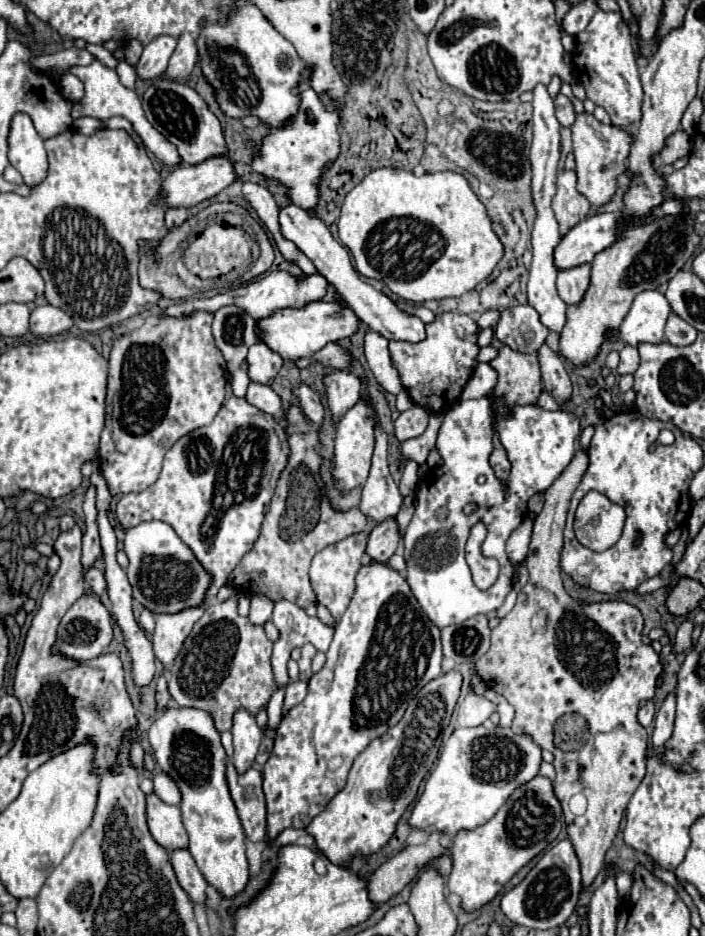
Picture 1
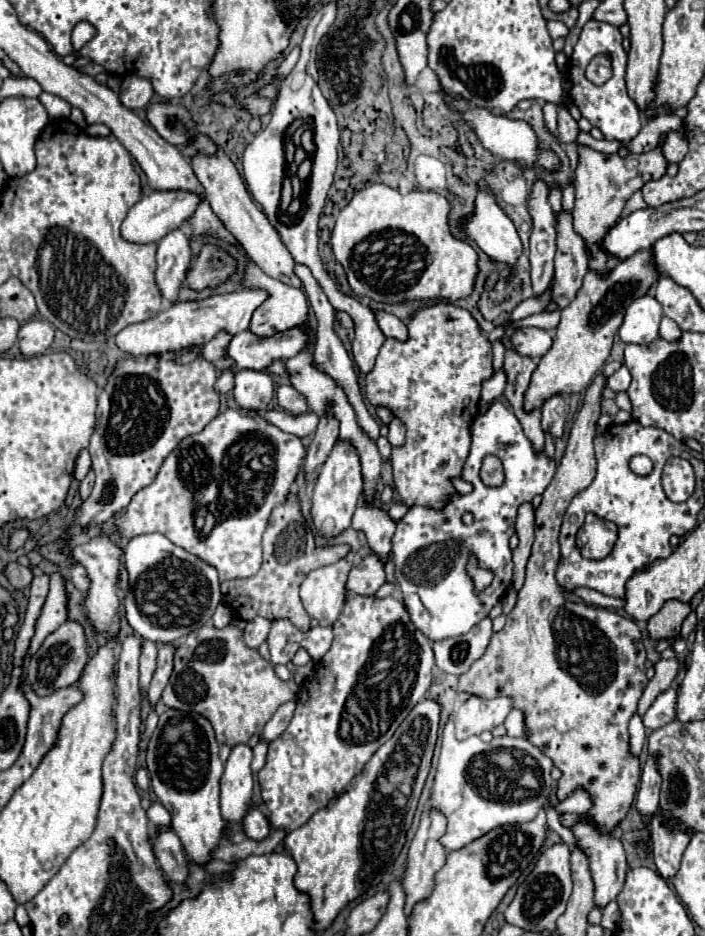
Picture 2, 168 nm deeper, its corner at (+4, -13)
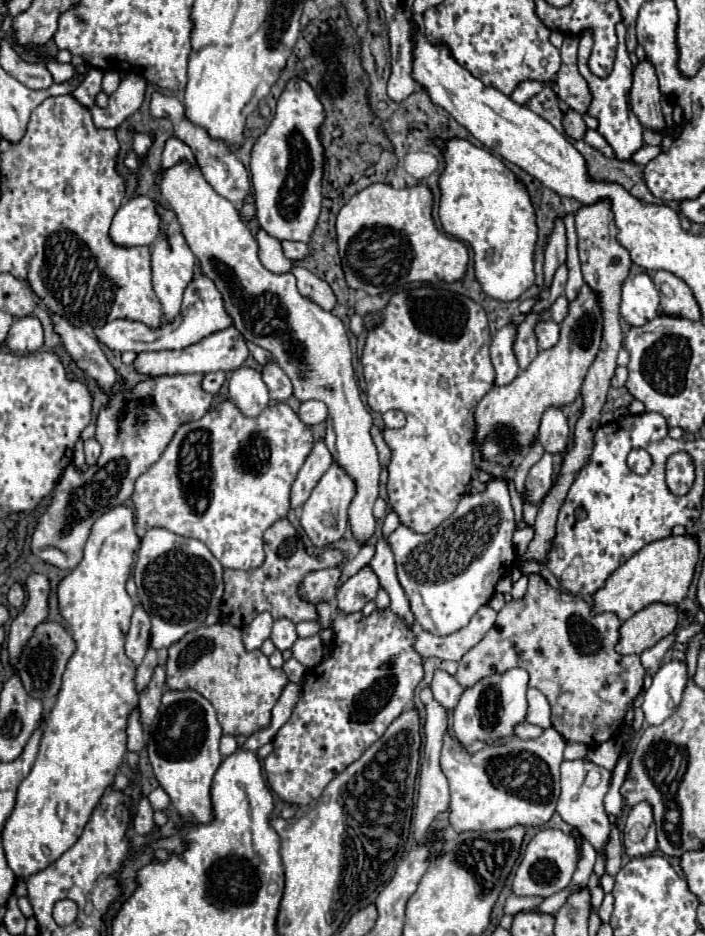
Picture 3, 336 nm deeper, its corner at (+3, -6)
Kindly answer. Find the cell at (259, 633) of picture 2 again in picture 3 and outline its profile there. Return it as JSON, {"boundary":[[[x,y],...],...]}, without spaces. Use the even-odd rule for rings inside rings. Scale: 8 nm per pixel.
{"boundary":[[[260,613],[250,625],[246,625],[242,629],[242,637],[244,637],[244,645],[248,651],[260,649],[260,645],[270,637],[270,629],[272,629],[272,615],[270,613]]]}

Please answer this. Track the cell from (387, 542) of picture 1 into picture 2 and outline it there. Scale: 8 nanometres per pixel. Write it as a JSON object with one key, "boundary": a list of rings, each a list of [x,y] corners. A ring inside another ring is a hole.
{"boundary":[[[369,554],[357,566],[351,568],[349,580],[347,580],[347,592],[373,596],[383,584],[385,584],[383,562],[377,554]]]}

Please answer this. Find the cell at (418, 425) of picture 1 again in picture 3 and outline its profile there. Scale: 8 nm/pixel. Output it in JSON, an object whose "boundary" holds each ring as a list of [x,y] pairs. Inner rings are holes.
{"boundary":[[[396,409],[386,411],[382,417],[384,417],[386,427],[390,427],[390,429],[400,429],[400,427],[404,427],[404,423],[406,423],[404,413],[402,413],[402,411],[396,411]]]}

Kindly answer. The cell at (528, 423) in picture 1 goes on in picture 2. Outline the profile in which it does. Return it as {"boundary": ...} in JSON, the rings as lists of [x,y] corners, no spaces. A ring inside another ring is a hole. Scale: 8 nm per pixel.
{"boundary":[[[495,400],[487,412],[475,416],[471,424],[471,452],[461,472],[461,480],[473,484],[473,492],[453,492],[443,508],[411,506],[397,522],[397,532],[393,536],[397,584],[401,586],[405,608],[415,628],[429,640],[439,642],[469,632],[499,604],[513,576],[509,538],[515,534],[517,508],[531,502],[537,494],[543,494],[555,470],[555,460],[543,450],[537,452],[533,448],[519,420],[501,400]],[[487,454],[495,454],[503,462],[505,482],[501,488],[489,488],[479,478],[479,468]],[[463,512],[473,512],[475,520],[471,526],[461,522]],[[471,552],[479,558],[479,568],[495,572],[491,586],[481,596],[475,594],[473,582],[465,572],[465,562]],[[435,570],[439,570],[439,574],[431,576]]]}

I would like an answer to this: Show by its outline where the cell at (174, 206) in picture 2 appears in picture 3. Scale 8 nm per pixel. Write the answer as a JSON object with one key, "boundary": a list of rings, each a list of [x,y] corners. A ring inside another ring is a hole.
{"boundary":[[[144,195],[126,201],[116,211],[110,225],[110,239],[118,247],[152,245],[158,235],[160,217],[156,213],[156,203]]]}

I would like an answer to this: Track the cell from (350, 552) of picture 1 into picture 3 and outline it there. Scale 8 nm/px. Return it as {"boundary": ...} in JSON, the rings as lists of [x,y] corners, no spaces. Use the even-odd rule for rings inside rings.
{"boundary":[[[332,567],[332,569],[322,569],[322,571],[312,571],[304,577],[300,595],[308,599],[310,603],[318,601],[332,601],[336,591],[338,591],[338,579],[340,579],[340,569],[342,567]]]}

